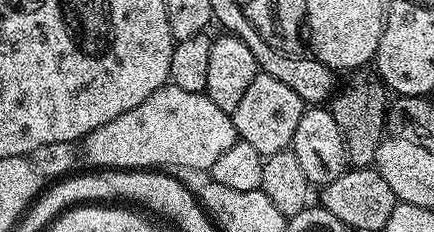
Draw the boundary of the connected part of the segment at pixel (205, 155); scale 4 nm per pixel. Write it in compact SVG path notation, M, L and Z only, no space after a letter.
M172 84L161 86L144 104L124 112L124 116L116 116L116 120L108 120L104 124L81 139L80 154L87 162L87 167L98 170L148 170L151 168L174 168L179 166L182 170L202 170L209 172L212 164L232 148L232 144L240 141L238 130L234 126L234 119L224 112L224 108L216 108L205 92L184 92L184 88L176 88Z

